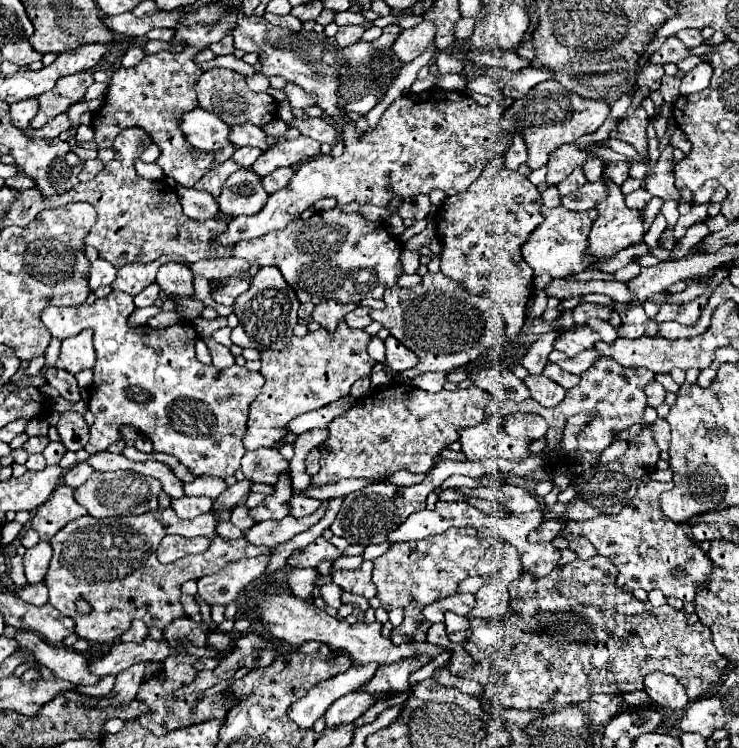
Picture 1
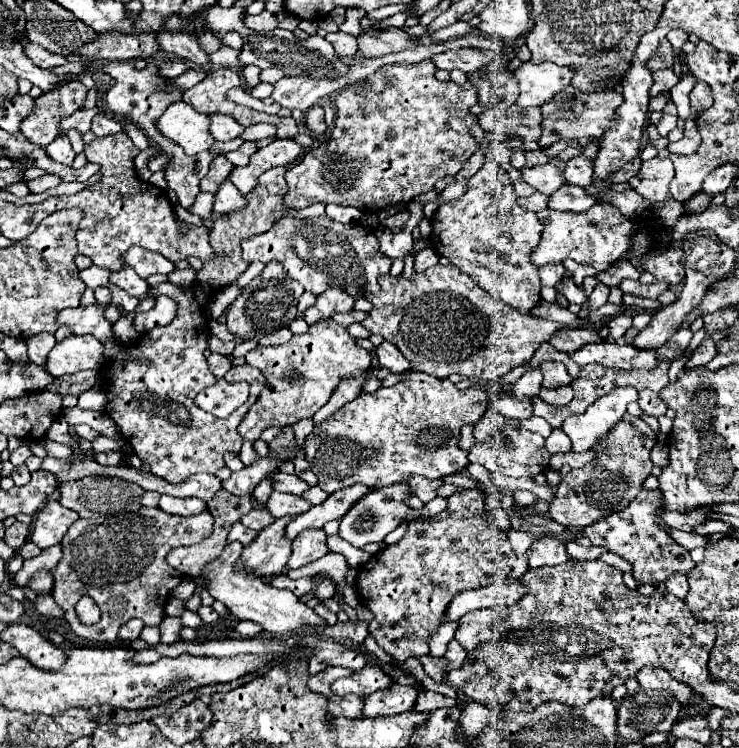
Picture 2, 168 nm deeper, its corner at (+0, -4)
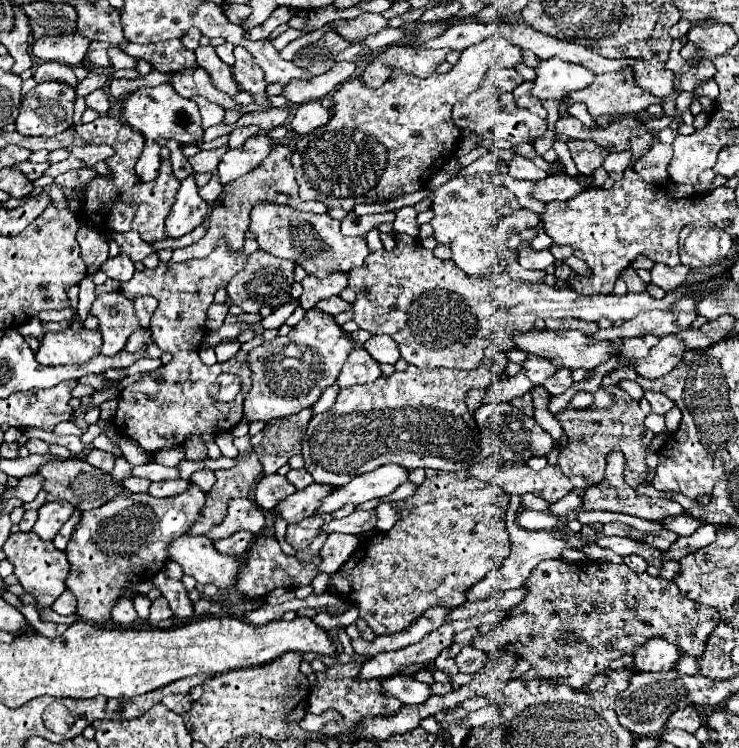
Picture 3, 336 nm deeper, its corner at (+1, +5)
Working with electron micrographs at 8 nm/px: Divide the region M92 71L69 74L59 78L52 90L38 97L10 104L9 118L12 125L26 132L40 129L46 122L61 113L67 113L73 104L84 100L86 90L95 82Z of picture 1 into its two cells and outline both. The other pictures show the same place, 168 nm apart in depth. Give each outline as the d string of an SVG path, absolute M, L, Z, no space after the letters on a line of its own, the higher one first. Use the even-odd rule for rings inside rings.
M92 71L69 74L68 77L59 78L52 90L44 92L37 97L39 110L30 120L31 129L40 129L46 122L61 113L67 113L73 104L84 100L86 90L95 82Z
M37 97L28 98L15 104L10 104L9 118L11 119L12 125L26 132L31 131L29 125L30 120L36 116L39 110L39 101Z

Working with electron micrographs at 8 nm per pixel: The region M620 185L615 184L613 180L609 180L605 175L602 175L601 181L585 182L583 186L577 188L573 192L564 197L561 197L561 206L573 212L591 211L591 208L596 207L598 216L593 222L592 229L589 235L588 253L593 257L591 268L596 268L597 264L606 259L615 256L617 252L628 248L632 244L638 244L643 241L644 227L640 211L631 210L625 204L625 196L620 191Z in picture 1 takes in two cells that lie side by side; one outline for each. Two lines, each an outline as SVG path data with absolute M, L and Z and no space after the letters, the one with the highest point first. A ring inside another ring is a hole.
M602 175L601 182L603 182L603 186L606 186L605 200L595 206L599 215L593 222L589 235L588 253L593 257L593 263L590 265L593 269L597 267L599 262L601 263L615 256L623 248L641 243L644 238L644 227L640 211L631 210L626 206L625 196L620 191L619 184L615 184L613 180L609 180L605 175Z
M587 181L580 188L561 197L561 206L573 212L591 211L591 208L605 200L605 195L606 186L603 186L603 182Z

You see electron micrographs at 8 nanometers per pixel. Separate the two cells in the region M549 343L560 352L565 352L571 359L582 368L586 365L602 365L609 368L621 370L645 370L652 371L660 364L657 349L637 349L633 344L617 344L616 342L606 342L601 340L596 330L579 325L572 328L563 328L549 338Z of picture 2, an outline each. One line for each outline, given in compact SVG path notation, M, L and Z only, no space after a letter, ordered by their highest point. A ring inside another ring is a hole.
M583 325L572 328L561 327L561 329L549 338L549 343L552 344L556 350L565 352L568 355L574 354L581 346L598 343L600 341L601 337L598 336L596 330L585 328Z
M606 340L581 346L570 356L580 368L602 365L621 370L652 371L660 364L657 349L637 349L633 344L617 344Z

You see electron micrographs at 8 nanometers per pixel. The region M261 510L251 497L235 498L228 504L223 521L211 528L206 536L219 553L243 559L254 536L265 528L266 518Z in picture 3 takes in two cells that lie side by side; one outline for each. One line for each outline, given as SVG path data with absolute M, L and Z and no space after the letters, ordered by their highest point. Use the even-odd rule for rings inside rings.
M251 497L235 498L228 504L223 521L211 528L206 536L213 542L231 537L238 531L247 531L257 536L264 530L266 522L261 510Z
M238 531L231 537L219 539L213 542L219 553L231 555L243 559L247 555L248 547L254 540L254 535L247 531Z

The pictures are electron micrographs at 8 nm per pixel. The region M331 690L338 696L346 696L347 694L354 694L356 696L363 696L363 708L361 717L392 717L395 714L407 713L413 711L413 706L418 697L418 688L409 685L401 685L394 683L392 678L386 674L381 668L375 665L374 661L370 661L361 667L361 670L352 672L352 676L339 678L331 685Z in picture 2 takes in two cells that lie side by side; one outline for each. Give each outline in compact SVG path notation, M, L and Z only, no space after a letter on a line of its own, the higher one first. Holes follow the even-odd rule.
M370 661L361 667L361 670L352 672L352 676L339 678L331 685L331 690L338 696L354 694L356 696L368 696L378 690L388 688L393 680L386 672Z
M393 682L390 687L364 697L361 717L392 717L413 711L418 693L414 686Z

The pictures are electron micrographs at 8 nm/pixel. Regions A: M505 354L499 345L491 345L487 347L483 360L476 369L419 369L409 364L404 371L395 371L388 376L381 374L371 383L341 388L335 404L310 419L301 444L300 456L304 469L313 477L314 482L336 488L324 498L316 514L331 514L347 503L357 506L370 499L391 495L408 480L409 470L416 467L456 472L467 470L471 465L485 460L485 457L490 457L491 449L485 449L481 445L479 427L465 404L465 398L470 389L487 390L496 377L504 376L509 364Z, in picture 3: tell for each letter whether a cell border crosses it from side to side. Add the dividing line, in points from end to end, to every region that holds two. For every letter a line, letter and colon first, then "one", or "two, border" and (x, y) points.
A: two, border (408, 470), (398, 464), (385, 463), (380, 467), (357, 474), (351, 480), (336, 488)

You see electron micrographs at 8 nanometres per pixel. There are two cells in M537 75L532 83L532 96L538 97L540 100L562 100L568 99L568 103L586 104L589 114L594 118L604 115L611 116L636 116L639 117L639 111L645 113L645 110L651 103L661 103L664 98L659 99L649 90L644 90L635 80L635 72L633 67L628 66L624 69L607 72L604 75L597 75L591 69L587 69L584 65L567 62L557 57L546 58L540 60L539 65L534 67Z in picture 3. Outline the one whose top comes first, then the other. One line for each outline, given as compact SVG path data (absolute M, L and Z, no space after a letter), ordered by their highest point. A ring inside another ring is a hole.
M557 57L540 60L534 67L537 75L532 83L532 96L540 100L562 100L568 94L585 89L595 82L597 74L584 65L567 62Z
M628 66L624 69L607 72L604 75L597 75L593 84L568 94L568 103L574 104L580 102L580 104L586 104L589 114L594 118L599 118L604 115L611 116L636 116L639 117L639 111L645 113L645 110L651 103L661 103L664 98L659 99L656 95L653 95L649 90L644 90L638 85L635 80L635 72L633 67Z

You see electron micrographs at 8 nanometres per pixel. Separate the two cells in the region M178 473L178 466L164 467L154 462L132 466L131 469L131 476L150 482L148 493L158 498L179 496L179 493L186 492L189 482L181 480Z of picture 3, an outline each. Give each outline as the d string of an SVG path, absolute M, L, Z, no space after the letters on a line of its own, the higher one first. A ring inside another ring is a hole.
M147 463L146 465L132 466L131 476L147 479L149 482L178 479L178 466L164 467L159 463Z
M167 479L164 481L154 481L149 484L149 495L158 498L179 496L179 493L186 492L189 482L178 479Z

